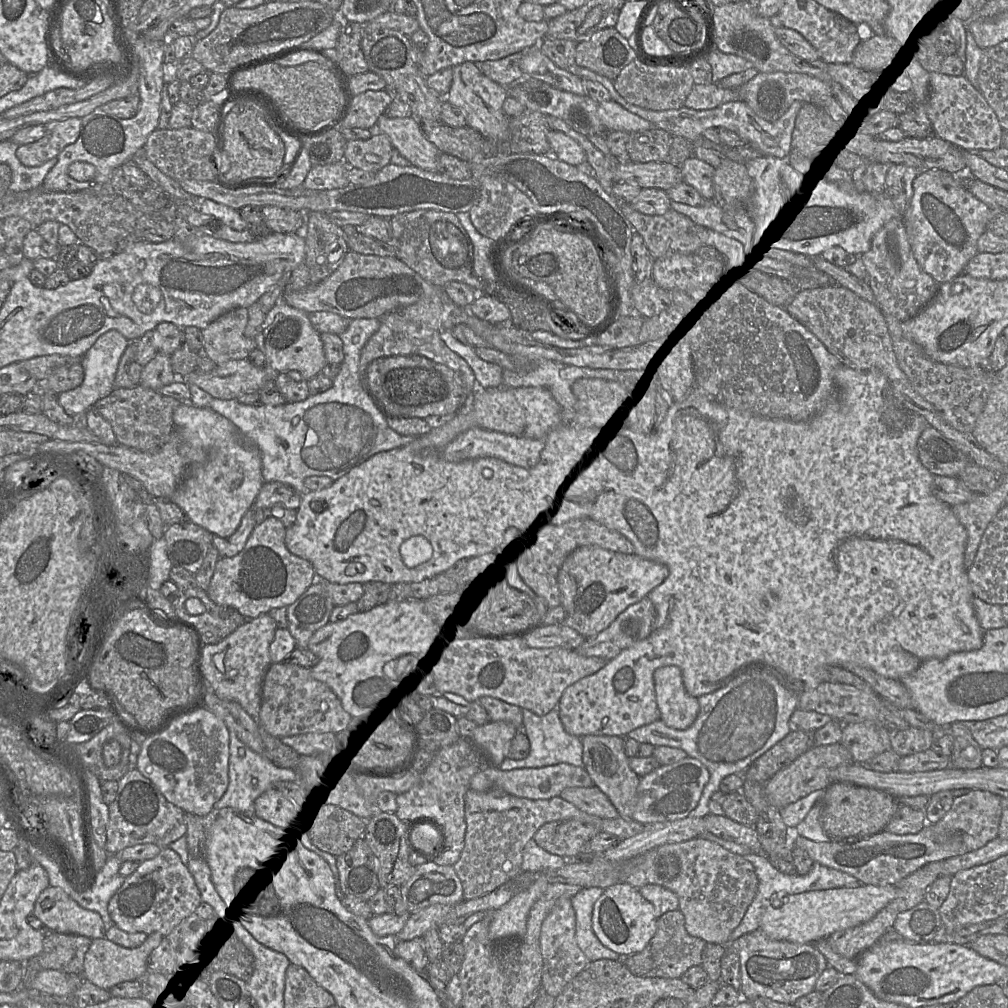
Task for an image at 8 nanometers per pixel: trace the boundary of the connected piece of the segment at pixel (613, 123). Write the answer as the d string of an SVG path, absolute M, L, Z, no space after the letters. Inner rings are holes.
M612 99L598 104L598 116L607 131L637 132L652 129L655 125L626 110Z

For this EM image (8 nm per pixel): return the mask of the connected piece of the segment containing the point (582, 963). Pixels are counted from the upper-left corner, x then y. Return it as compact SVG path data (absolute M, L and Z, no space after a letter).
M561 897L545 918L540 933L540 947L543 958L542 989L554 998L558 997L566 985L590 963L577 944L575 933L576 915L572 899Z

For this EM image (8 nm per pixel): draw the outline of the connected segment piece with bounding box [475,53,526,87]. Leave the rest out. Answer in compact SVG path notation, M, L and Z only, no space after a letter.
M514 53L498 60L475 62L476 67L489 79L503 87L509 87L526 75L520 68L521 53Z

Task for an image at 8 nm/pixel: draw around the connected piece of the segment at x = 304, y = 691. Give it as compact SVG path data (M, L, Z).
M287 661L272 663L264 676L259 725L277 738L307 733L337 735L346 730L350 717L340 699L324 682L312 676L312 669Z

